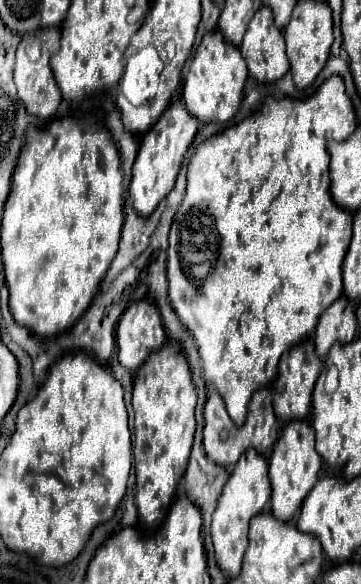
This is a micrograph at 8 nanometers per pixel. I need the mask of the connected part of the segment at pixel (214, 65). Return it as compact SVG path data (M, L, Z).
M211 31L209 35L203 35L201 45L197 47L193 61L189 65L189 71L183 81L183 101L187 105L187 111L201 119L201 123L225 123L229 121L241 103L243 87L247 81L247 67L245 59L241 57L239 49L231 43L225 43L221 31Z

